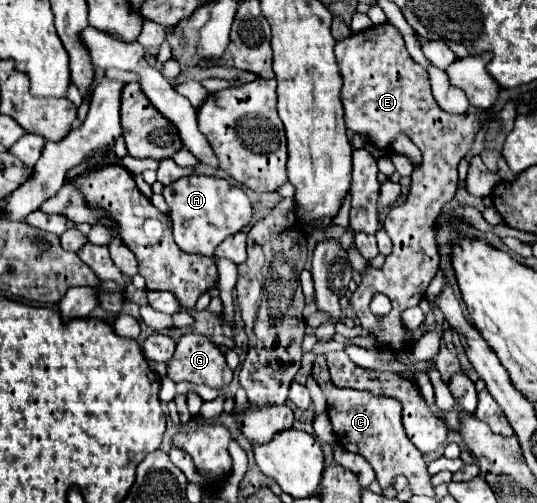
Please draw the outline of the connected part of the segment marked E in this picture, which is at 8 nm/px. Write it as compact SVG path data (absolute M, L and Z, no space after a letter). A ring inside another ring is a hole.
M390 23L336 41L334 53L340 65L340 75L344 77L342 101L346 107L346 127L364 135L376 149L385 150L394 143L394 137L408 135L422 151L422 163L412 173L412 193L408 193L404 203L392 207L384 221L384 229L390 235L394 249L386 257L382 269L366 269L362 285L350 297L350 307L360 319L360 325L370 329L382 347L400 351L408 345L408 333L400 321L400 313L424 299L426 287L438 271L440 253L434 229L436 217L442 205L456 195L456 167L472 147L472 141L482 127L482 119L476 115L450 115L436 103L426 69L408 55L400 31ZM374 293L384 293L392 301L392 311L382 321L378 321L368 307Z

